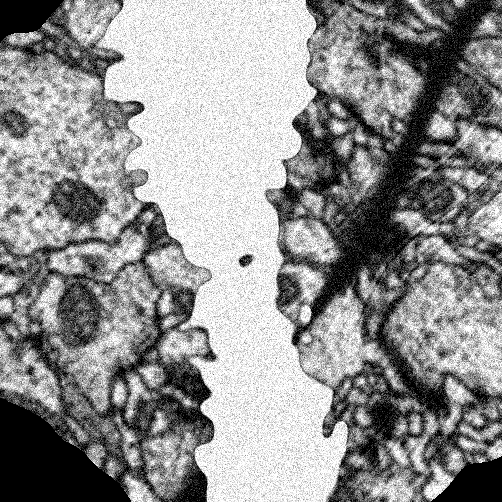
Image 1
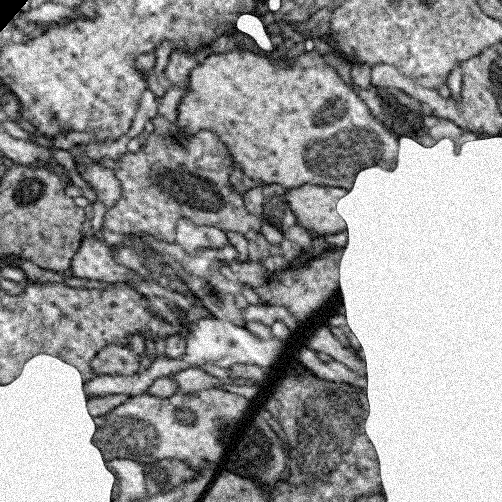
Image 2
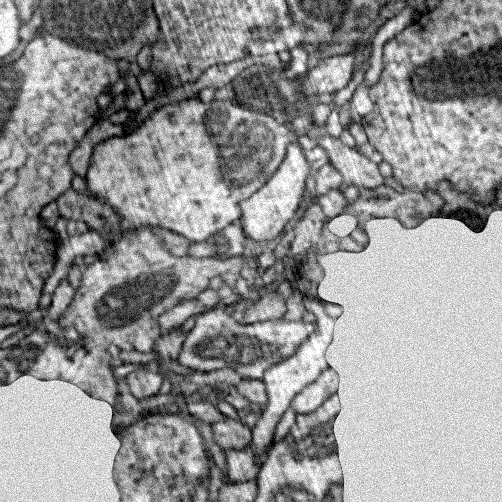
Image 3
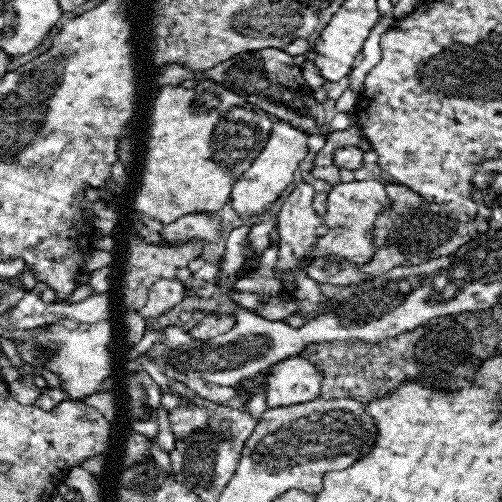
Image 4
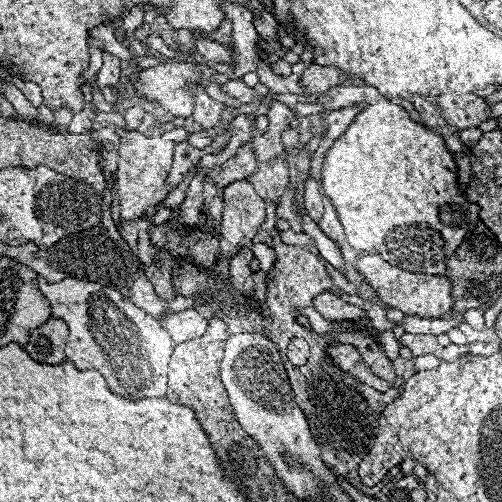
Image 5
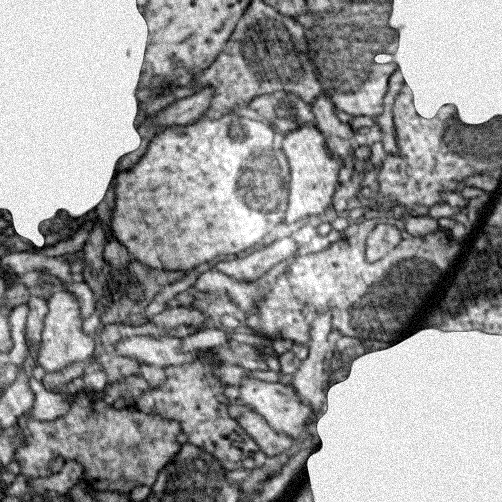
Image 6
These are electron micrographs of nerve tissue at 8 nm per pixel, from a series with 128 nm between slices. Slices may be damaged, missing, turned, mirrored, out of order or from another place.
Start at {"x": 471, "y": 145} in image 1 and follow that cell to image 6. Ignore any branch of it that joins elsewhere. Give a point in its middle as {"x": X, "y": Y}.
{"x": 119, "y": 449}

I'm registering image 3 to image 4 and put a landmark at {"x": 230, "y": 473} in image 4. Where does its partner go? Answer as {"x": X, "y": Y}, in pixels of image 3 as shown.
{"x": 261, "y": 467}

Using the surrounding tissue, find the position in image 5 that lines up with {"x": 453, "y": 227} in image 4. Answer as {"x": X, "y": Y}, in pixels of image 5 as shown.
{"x": 356, "y": 460}

